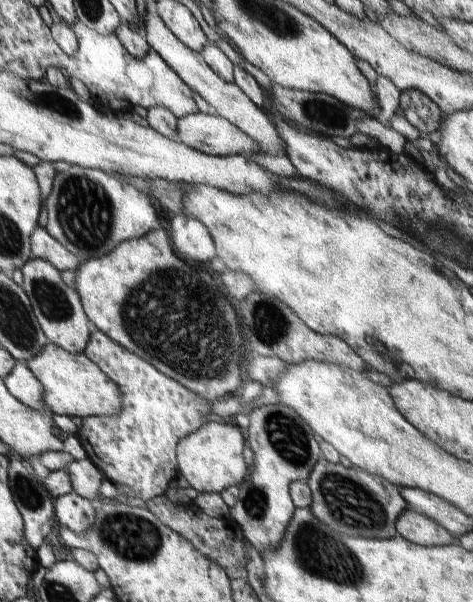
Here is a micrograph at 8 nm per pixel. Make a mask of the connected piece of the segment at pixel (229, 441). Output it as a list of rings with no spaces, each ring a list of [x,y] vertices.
[[[205,423],[195,433],[189,433],[183,441],[177,443],[177,469],[179,483],[189,485],[193,493],[221,493],[231,485],[239,485],[247,477],[247,469],[241,457],[243,437],[237,431],[237,425],[225,423]]]

